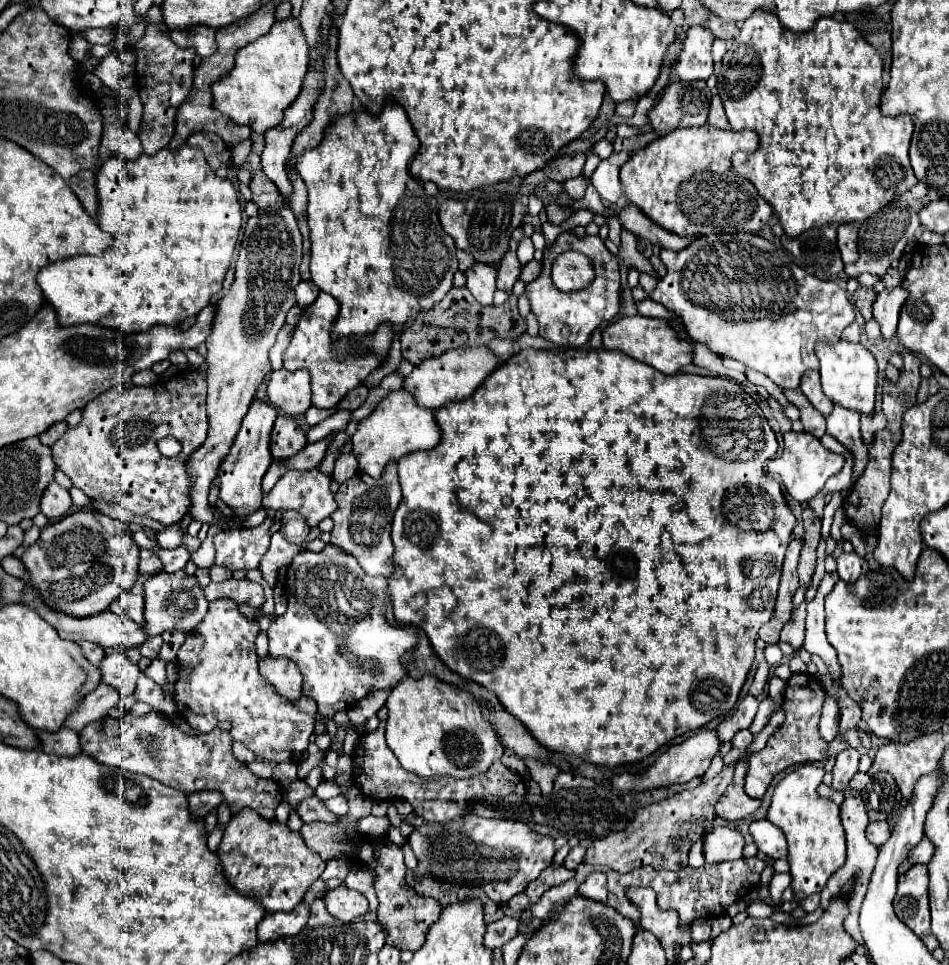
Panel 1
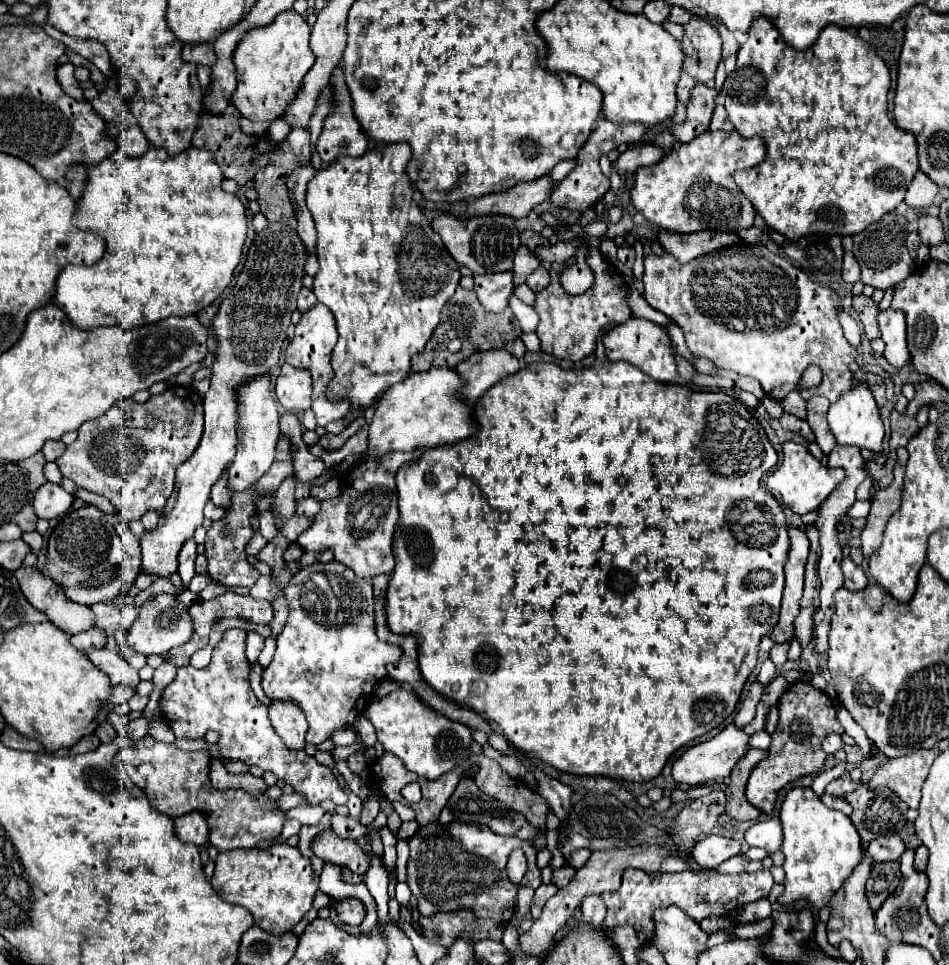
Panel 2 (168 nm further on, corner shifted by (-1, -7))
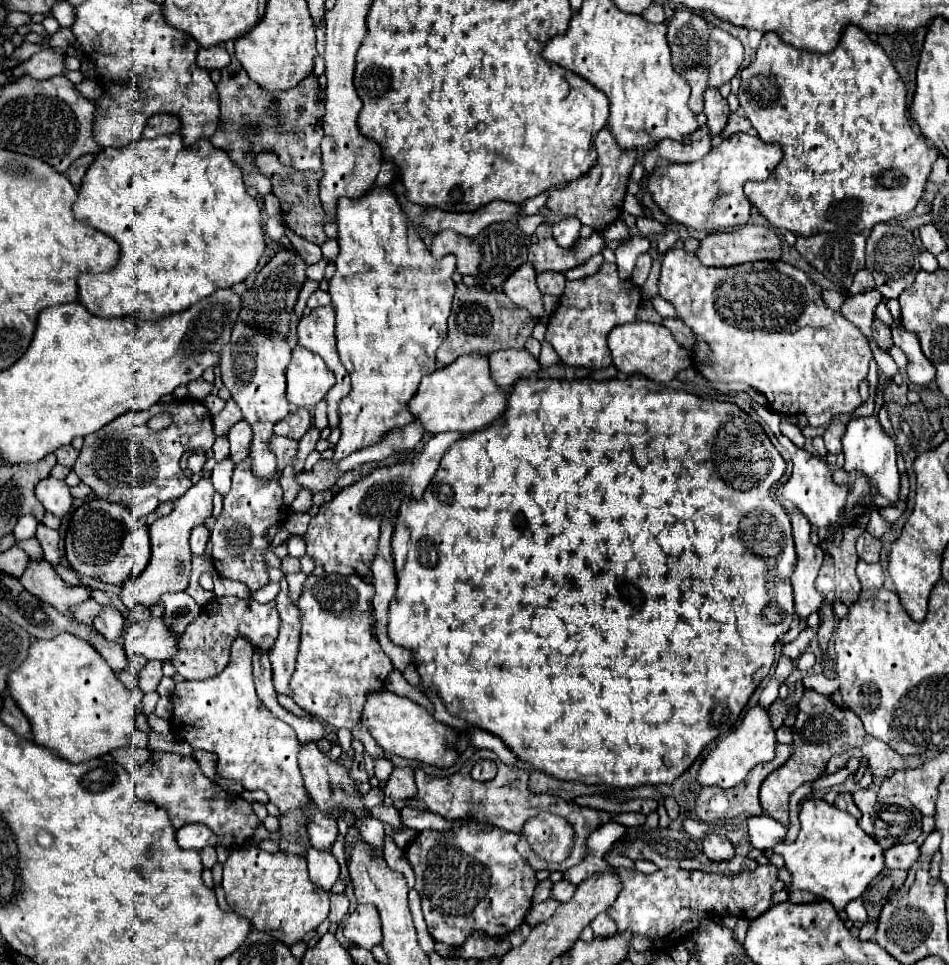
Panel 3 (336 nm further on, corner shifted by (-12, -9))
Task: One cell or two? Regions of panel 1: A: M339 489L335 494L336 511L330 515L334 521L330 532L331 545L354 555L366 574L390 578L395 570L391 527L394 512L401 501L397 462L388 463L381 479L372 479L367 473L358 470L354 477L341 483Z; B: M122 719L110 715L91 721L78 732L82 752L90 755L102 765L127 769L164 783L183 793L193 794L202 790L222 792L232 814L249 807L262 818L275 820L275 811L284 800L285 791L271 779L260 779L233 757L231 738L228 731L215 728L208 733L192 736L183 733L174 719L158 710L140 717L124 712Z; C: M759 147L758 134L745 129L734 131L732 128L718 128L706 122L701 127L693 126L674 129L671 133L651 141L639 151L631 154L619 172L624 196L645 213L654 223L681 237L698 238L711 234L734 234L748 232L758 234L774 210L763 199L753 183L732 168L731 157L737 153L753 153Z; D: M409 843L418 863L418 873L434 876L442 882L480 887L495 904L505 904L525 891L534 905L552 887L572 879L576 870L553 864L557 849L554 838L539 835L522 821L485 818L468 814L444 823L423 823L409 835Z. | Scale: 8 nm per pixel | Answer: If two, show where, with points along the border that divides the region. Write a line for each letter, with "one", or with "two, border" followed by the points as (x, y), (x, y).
A: one
B: one
C: one
D: two, border (552, 864), (547, 866), (525, 890)

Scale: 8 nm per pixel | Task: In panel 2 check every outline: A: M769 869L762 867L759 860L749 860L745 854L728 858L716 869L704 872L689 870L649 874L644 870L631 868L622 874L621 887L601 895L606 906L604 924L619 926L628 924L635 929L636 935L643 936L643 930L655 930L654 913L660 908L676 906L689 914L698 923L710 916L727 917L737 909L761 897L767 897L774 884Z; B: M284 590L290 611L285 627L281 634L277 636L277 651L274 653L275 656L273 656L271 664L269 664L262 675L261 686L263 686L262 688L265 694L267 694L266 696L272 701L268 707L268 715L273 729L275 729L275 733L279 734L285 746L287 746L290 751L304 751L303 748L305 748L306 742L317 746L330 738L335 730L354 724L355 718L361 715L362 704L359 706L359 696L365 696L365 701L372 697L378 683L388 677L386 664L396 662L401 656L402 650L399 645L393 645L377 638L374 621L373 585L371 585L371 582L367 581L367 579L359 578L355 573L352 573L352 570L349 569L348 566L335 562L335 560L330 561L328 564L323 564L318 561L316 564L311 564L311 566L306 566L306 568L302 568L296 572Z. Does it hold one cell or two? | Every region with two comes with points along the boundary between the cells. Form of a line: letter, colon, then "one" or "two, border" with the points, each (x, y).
A: two, border (762, 869), (739, 873), (715, 871)
B: two, border (272, 701), (291, 701), (300, 707), (307, 722), (305, 729), (306, 741)

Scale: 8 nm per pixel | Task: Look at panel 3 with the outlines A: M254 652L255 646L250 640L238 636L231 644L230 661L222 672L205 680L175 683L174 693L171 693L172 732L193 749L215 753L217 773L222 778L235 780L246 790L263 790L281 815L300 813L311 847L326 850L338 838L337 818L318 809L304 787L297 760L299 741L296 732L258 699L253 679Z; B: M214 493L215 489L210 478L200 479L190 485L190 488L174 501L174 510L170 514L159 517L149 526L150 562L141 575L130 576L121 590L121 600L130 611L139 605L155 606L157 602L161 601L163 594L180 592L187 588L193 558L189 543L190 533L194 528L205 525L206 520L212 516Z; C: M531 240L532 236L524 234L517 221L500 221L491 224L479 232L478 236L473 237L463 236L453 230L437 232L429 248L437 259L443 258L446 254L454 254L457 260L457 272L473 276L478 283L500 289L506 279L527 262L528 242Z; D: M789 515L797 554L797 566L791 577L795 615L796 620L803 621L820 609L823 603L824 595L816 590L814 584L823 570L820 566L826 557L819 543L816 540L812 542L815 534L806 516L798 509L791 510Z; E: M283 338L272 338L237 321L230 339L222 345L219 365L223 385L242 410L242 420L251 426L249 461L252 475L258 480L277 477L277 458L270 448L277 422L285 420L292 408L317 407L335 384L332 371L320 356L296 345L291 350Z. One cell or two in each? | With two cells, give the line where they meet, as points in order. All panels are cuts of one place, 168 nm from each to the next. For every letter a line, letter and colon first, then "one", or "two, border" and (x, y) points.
A: one
B: one
C: one
D: one
E: two, border (291, 350), (290, 361), (285, 370), (285, 398), (292, 407)

